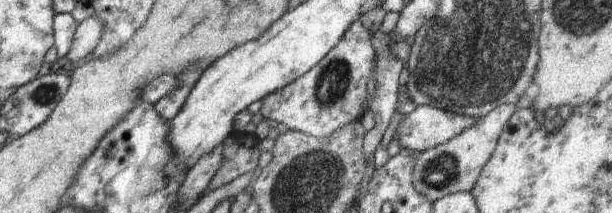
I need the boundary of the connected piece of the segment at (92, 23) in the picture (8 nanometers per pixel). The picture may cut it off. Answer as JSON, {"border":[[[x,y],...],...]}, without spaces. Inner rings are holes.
{"border":[[[94,16],[78,23],[67,57],[70,62],[86,58],[98,46],[103,31],[103,22]]]}

